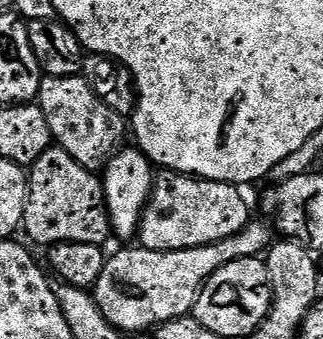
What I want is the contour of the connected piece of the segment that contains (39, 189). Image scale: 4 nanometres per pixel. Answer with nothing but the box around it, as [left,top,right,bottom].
[22,145,113,248]

